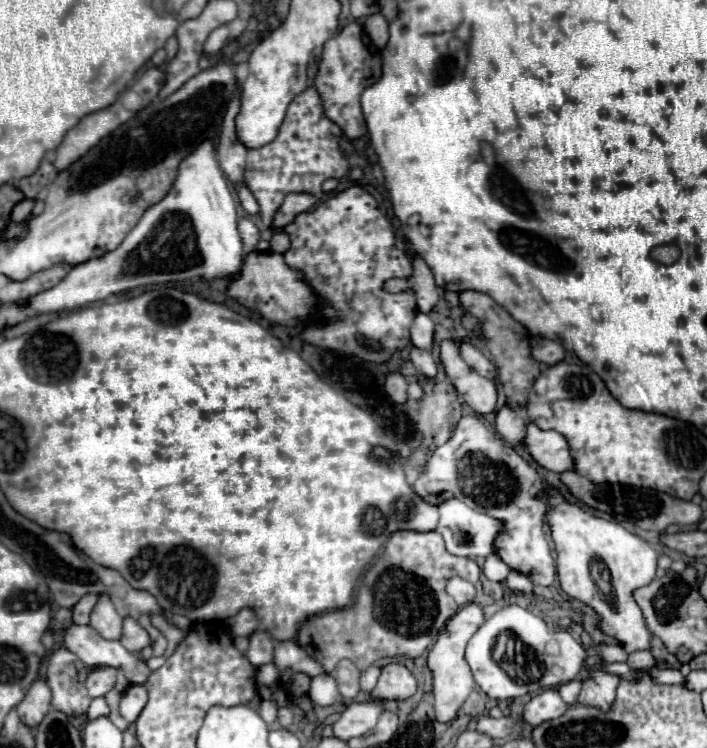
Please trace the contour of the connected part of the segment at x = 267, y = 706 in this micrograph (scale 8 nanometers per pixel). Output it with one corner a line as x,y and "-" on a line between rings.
262,700
262,704
260,704
260,716
268,724
272,724
276,720
276,712
278,712
278,706
272,700

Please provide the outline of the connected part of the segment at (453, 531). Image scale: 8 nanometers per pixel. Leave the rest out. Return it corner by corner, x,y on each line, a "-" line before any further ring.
446,500
444,504
438,506
438,510
440,510
440,522
436,526
436,532
442,534
442,538
446,542
446,550
450,554
476,558
476,556
490,556
494,552
494,540
504,530
502,520
492,518
482,512
476,512
468,504
464,504
462,500

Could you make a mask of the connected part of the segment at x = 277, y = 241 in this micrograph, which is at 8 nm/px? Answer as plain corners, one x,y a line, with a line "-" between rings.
284,232
274,234
274,236
270,238
270,250
284,254
284,252
288,250
288,236
284,236

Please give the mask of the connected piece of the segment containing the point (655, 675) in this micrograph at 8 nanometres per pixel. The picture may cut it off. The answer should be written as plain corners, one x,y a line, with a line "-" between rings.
654,668
650,674
652,674
652,680
660,682
660,684
682,684
684,682
684,676
676,668
670,668
670,670
656,670

